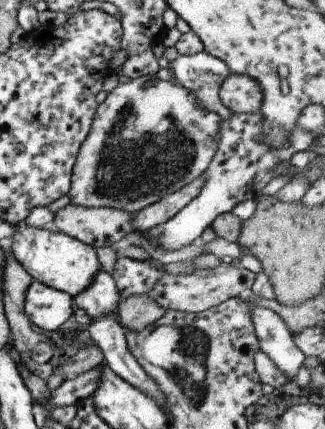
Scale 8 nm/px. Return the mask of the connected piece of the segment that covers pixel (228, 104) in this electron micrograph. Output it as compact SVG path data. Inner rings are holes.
M229 74L219 86L220 102L232 114L255 113L261 107L263 95L257 81L243 74Z

